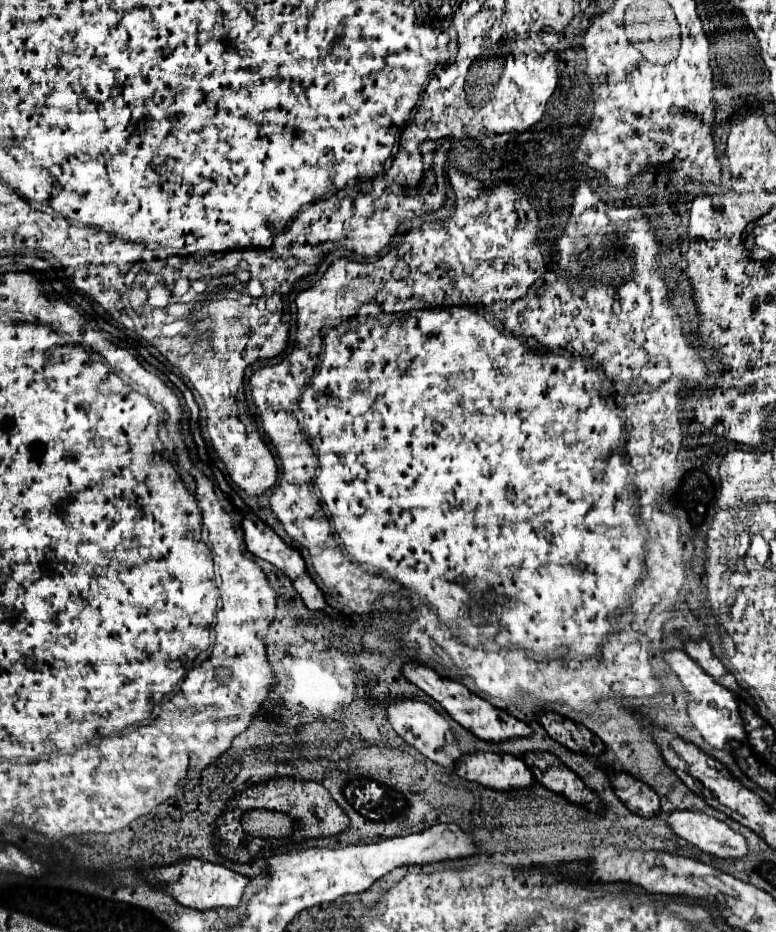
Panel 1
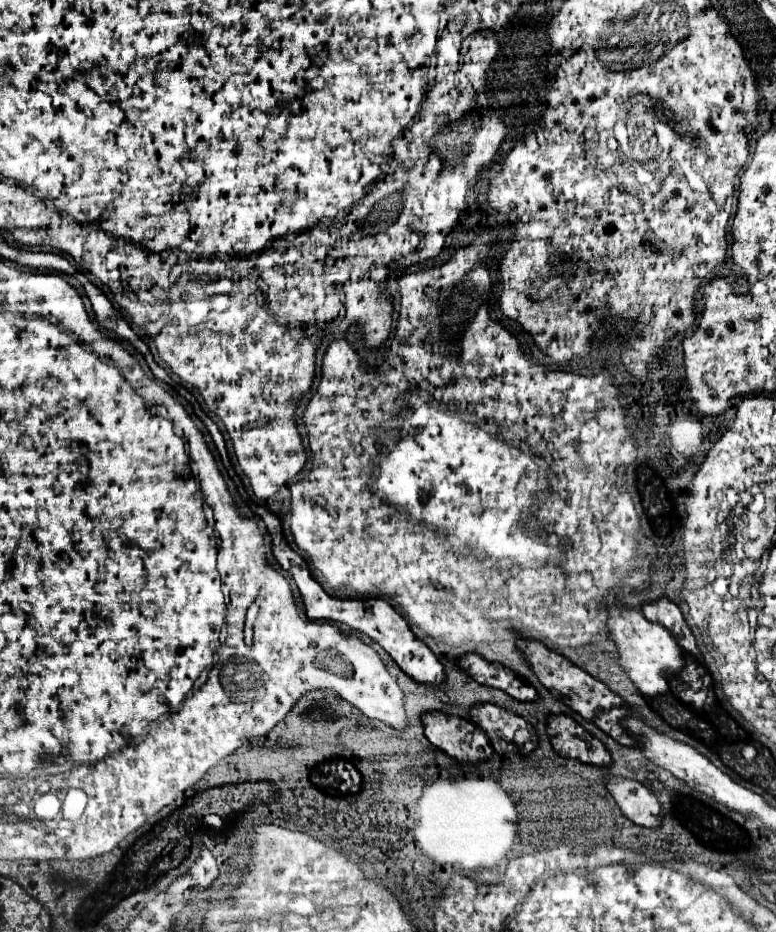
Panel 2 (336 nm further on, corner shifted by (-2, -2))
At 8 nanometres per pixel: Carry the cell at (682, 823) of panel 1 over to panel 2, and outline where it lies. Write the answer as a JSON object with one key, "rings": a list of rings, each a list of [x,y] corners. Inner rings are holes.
{"rings":[[[608,777],[606,789],[612,793],[620,811],[636,825],[658,829],[662,823],[662,807],[656,795],[646,789],[642,783],[624,779],[624,777]]]}

